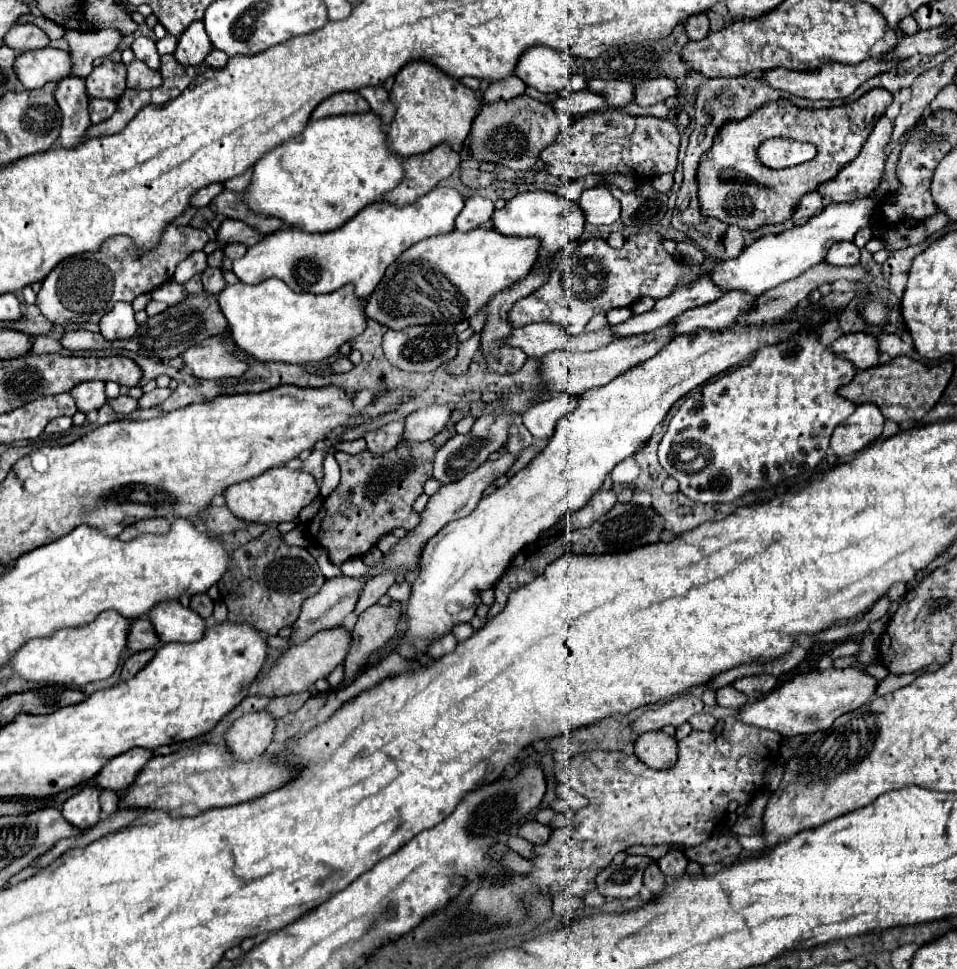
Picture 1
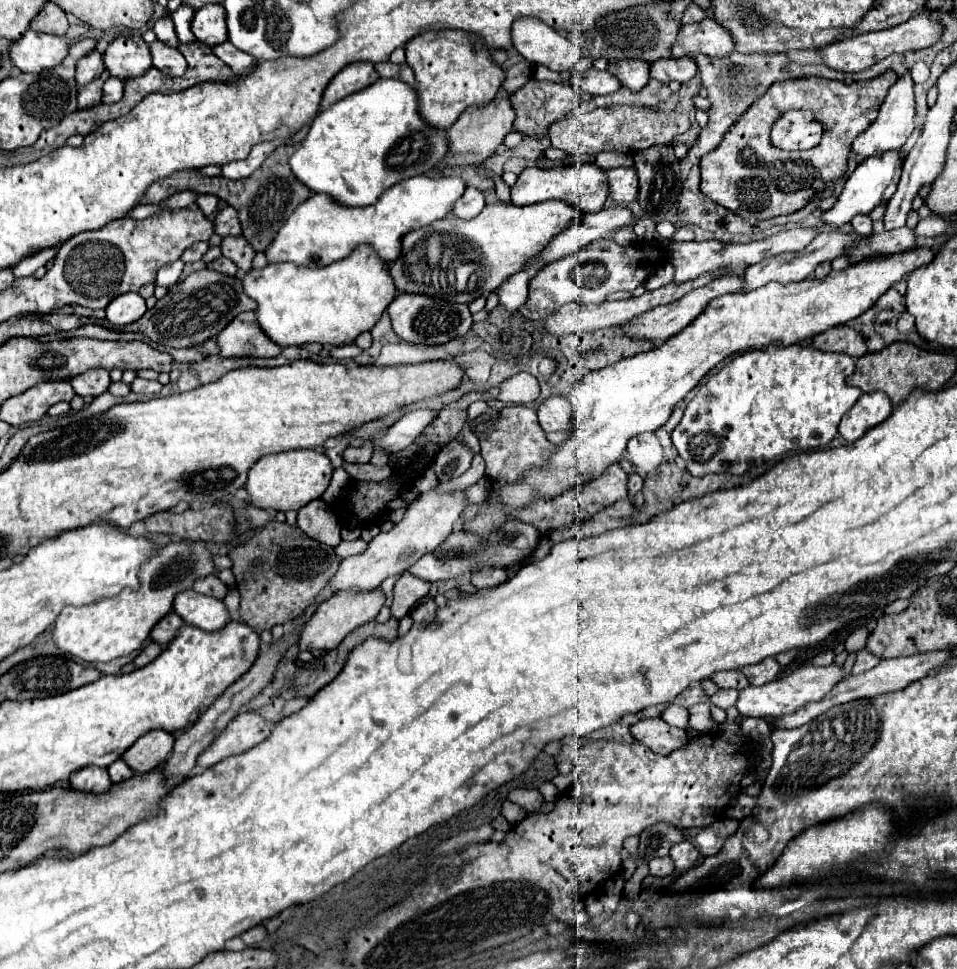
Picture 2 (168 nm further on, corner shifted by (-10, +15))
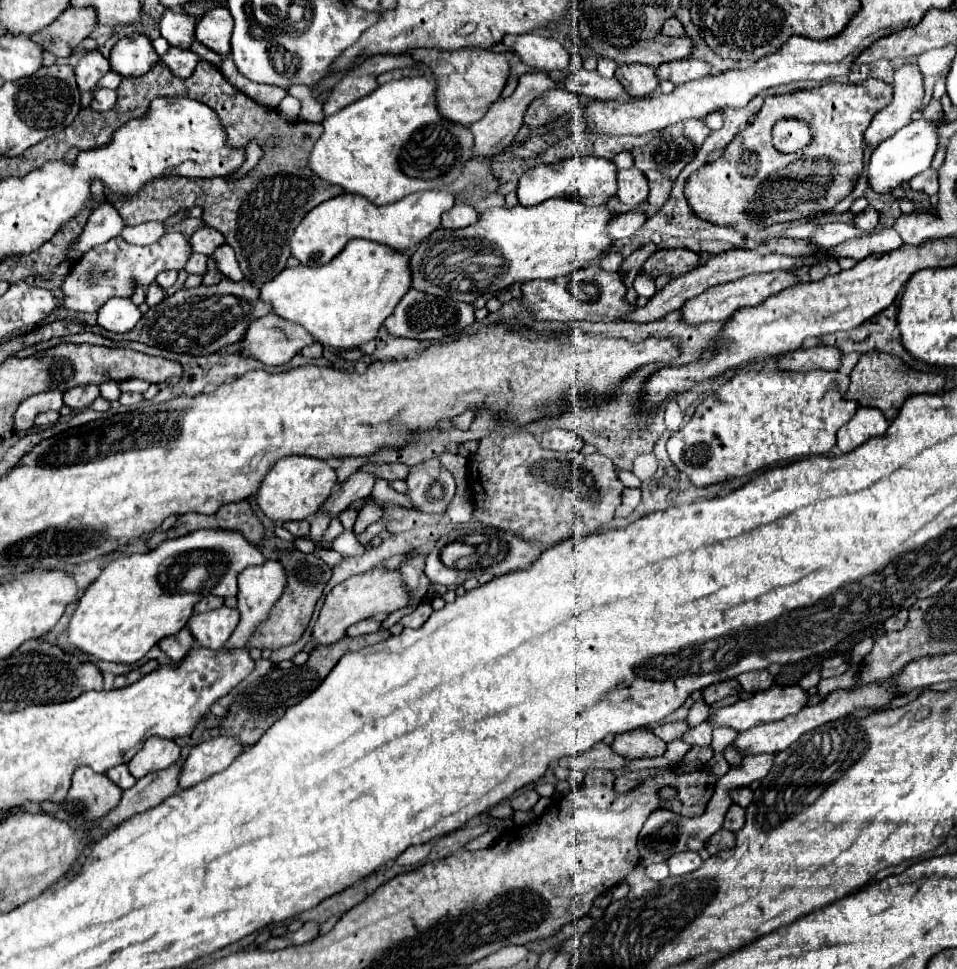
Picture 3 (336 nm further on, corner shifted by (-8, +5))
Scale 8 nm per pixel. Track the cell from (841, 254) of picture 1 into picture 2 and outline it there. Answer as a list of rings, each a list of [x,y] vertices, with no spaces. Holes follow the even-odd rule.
[[[854,216],[854,220],[850,224],[852,224],[852,230],[858,232],[860,236],[872,234],[872,218],[870,216]]]

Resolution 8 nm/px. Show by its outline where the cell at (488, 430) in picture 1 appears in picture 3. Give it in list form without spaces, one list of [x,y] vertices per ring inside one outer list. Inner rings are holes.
[[[438,458],[412,466],[404,482],[408,486],[406,496],[410,498],[412,508],[424,514],[444,514],[456,492],[452,474],[444,470]]]

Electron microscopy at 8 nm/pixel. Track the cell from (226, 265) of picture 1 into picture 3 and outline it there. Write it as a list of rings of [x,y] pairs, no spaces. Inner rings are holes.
[[[228,244],[218,246],[218,248],[214,250],[212,258],[214,258],[218,270],[220,270],[224,276],[228,276],[228,278],[232,278],[232,280],[236,280],[236,282],[240,282],[240,280],[244,278],[244,276],[242,276],[242,270],[240,270],[240,266],[238,266],[238,260],[236,260],[236,256],[234,256],[234,250],[232,250]]]

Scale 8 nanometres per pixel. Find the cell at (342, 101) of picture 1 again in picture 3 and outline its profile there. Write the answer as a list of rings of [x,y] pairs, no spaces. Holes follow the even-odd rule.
[[[408,52],[406,54],[376,54],[376,56],[366,58],[356,70],[348,72],[340,80],[340,84],[336,84],[336,88],[332,90],[330,98],[326,100],[322,108],[324,116],[336,114],[344,106],[374,92],[378,88],[376,78],[382,72],[388,72],[392,68],[408,68],[408,66],[414,66],[414,58]]]

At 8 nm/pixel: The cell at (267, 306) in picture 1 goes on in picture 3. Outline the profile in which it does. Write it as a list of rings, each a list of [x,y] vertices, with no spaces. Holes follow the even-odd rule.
[[[356,238],[324,266],[294,266],[280,272],[260,290],[260,300],[274,306],[274,314],[302,324],[322,346],[336,352],[358,348],[376,338],[378,328],[410,290],[410,254],[396,254],[388,246]]]

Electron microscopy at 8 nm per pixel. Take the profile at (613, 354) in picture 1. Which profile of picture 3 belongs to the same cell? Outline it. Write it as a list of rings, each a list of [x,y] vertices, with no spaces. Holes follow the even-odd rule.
[[[772,270],[768,274],[750,274],[736,282],[726,282],[726,284],[708,288],[704,294],[700,294],[698,298],[692,298],[690,302],[684,304],[682,316],[688,324],[702,324],[708,320],[728,320],[736,310],[746,308],[746,306],[758,306],[768,296],[778,294],[780,290],[784,290],[792,284],[798,284],[798,282],[800,282],[800,278],[792,278],[792,274],[788,274],[786,270]]]

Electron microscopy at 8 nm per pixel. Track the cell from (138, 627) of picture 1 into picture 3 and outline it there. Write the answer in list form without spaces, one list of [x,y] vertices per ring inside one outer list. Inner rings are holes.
[[[182,628],[178,634],[168,636],[158,642],[160,650],[164,650],[176,664],[182,662],[192,648],[196,648],[196,640],[192,638],[192,632],[188,628]]]

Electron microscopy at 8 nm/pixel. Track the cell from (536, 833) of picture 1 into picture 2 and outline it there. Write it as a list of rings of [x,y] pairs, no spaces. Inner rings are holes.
[[[512,790],[508,794],[508,800],[522,806],[528,812],[538,812],[544,804],[544,798],[538,790]]]

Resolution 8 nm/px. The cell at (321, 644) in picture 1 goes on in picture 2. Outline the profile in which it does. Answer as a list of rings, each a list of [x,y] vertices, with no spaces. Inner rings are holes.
[[[372,590],[372,592],[338,592],[334,594],[330,600],[322,602],[322,606],[318,606],[318,612],[310,618],[310,622],[304,626],[300,640],[298,640],[298,648],[300,650],[334,650],[338,648],[338,644],[352,634],[358,626],[372,622],[380,608],[384,604],[384,594],[382,590]]]

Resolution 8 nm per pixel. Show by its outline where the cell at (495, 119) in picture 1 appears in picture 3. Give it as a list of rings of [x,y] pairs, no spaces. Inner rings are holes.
[[[554,88],[536,98],[524,114],[524,124],[530,128],[542,128],[550,122],[560,120],[578,106],[576,94],[564,88]]]

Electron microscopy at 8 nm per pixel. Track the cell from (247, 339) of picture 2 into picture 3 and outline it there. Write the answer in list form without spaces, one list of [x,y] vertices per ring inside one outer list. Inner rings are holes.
[[[268,314],[252,322],[242,342],[242,354],[254,356],[270,366],[286,364],[302,348],[316,344],[316,340],[302,326],[284,322],[284,318],[276,318],[276,314]]]

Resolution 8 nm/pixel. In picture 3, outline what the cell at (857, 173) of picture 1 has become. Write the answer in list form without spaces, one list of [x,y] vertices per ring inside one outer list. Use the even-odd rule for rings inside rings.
[[[904,64],[894,72],[894,98],[892,102],[882,108],[872,124],[868,126],[864,138],[866,144],[876,148],[880,142],[896,134],[904,128],[916,110],[922,110],[922,96],[924,96],[924,78],[916,64]]]

